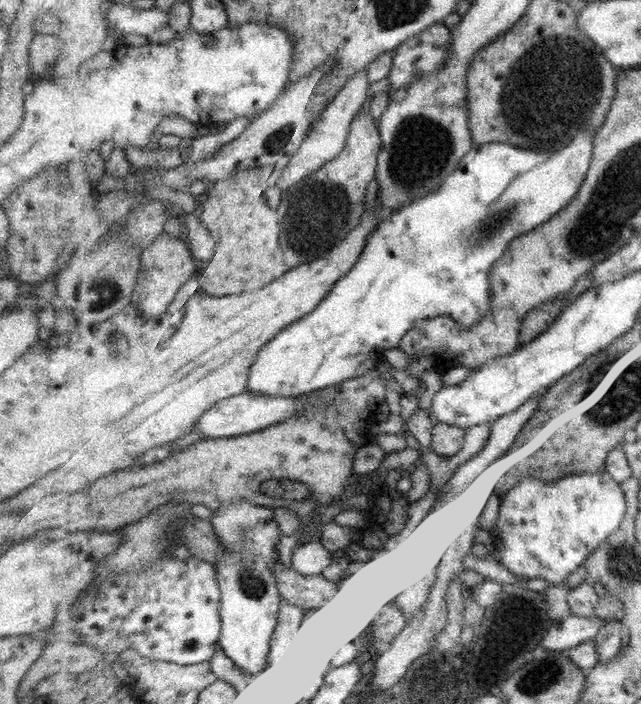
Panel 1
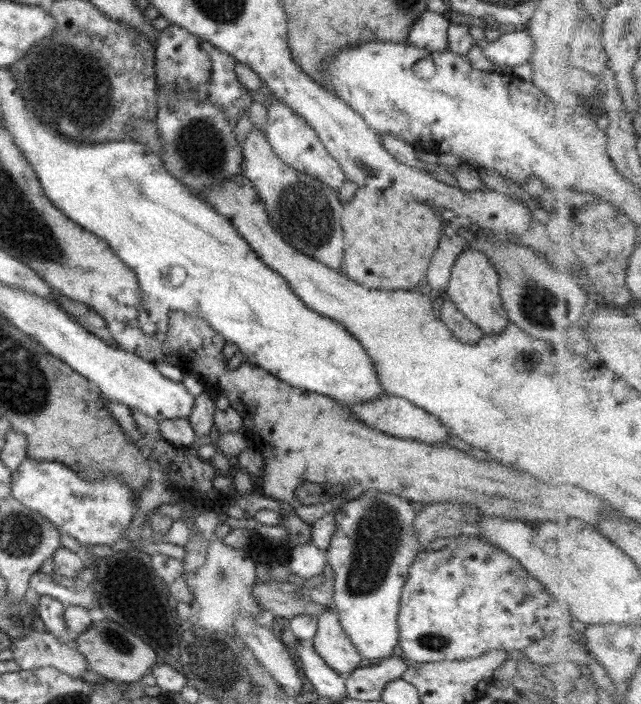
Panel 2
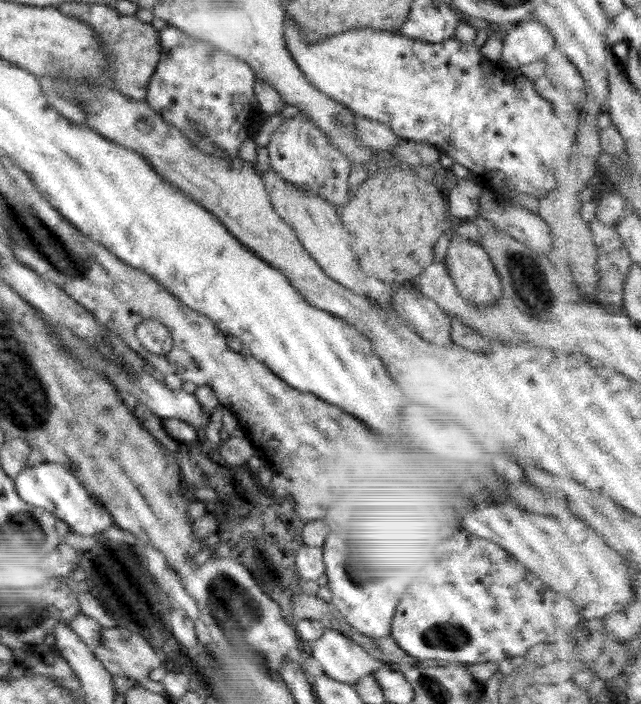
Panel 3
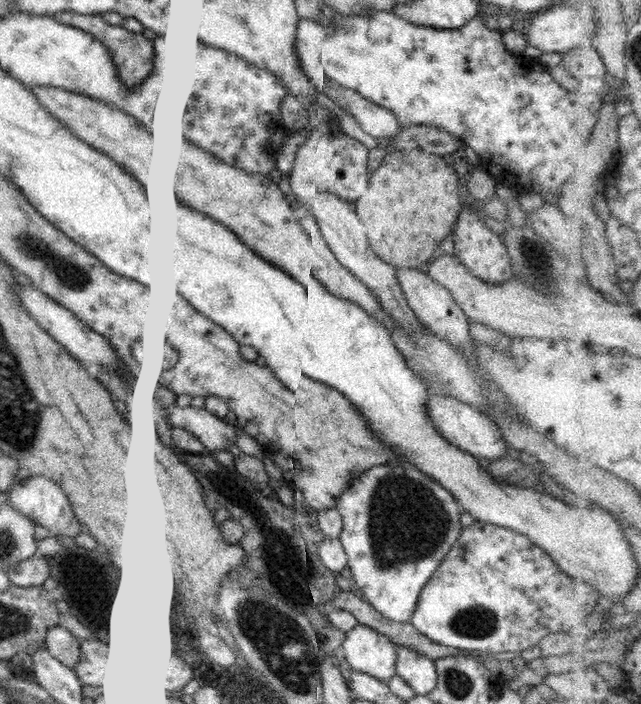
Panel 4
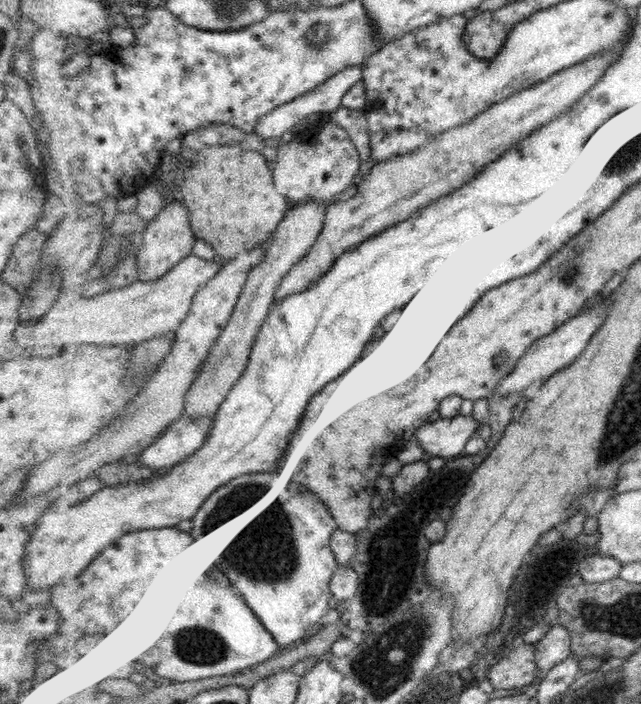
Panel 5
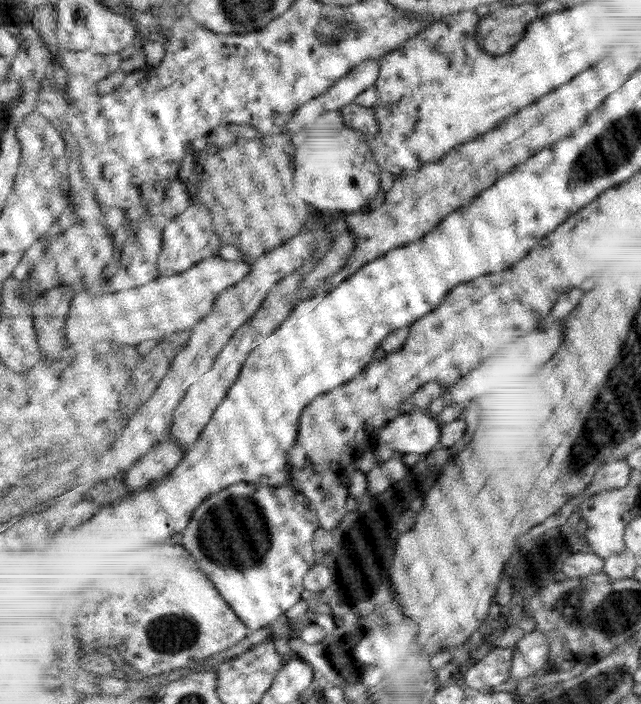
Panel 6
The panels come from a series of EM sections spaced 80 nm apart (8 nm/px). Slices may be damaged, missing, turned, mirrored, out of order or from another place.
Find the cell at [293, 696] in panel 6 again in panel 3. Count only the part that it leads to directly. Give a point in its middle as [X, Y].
[340, 658]

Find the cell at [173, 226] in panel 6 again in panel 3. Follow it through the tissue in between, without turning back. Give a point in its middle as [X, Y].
[476, 281]

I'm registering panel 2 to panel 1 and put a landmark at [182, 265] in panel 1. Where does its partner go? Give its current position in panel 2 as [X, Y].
[460, 287]

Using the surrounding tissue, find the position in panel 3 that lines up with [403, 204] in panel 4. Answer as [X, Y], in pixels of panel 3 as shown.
[390, 215]

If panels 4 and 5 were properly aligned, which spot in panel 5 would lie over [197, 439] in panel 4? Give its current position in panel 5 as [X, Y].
[468, 441]

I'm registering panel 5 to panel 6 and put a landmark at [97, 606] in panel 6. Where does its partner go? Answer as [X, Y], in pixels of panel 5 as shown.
[98, 588]

